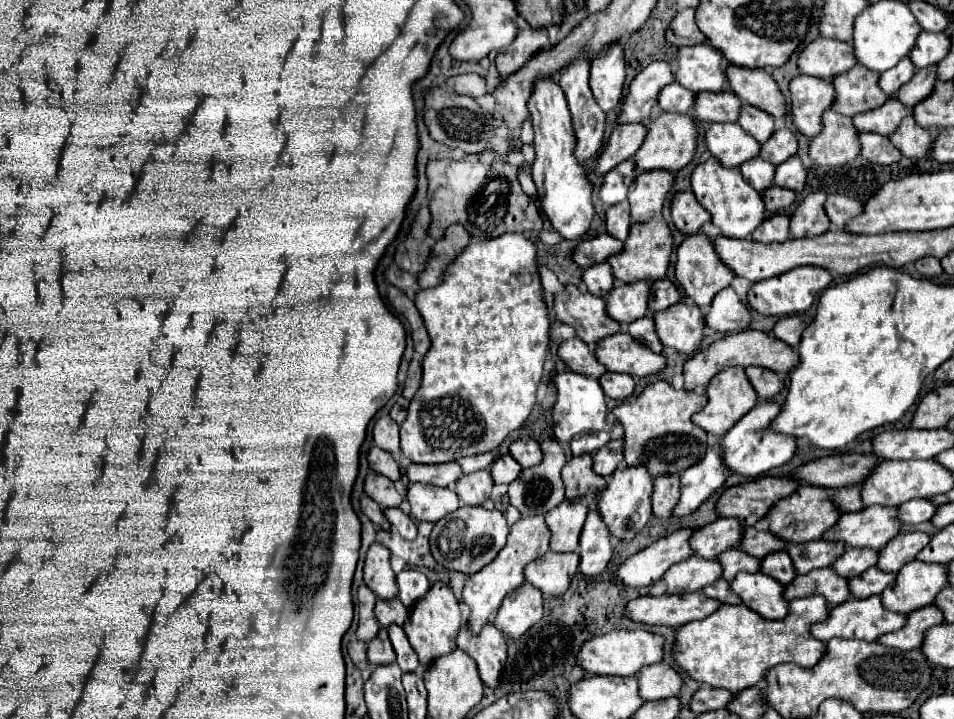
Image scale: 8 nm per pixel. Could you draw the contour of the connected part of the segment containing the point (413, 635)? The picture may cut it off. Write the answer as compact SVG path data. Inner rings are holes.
M435 583L421 599L419 603L415 603L413 611L409 613L409 619L405 623L405 635L411 643L411 647L415 649L417 657L419 657L419 669L425 671L437 657L449 655L451 651L457 649L457 633L461 629L463 621L461 621L461 611L459 611L459 603L453 595L453 591L445 585L445 583Z

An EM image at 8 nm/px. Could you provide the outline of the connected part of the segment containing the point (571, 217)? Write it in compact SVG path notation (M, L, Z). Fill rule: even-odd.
M541 79L533 87L529 99L531 121L535 127L535 163L533 163L533 181L539 191L539 205L553 223L553 227L565 237L579 241L591 231L591 221L595 217L593 207L593 183L587 179L587 173L579 159L575 157L575 131L571 123L571 113L567 99L555 79Z

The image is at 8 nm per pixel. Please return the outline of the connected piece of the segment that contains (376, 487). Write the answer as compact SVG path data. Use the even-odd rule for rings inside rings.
M371 471L371 473L367 475L367 479L365 479L365 493L367 493L373 501L377 501L383 509L399 507L401 501L403 501L403 497L401 497L401 493L395 489L393 481L387 479L387 477L383 477L383 475L379 475L379 473L375 473L375 471Z

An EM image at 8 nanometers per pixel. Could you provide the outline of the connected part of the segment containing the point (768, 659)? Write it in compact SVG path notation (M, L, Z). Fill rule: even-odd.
M823 595L793 599L789 603L789 615L781 621L763 619L745 605L723 605L713 615L677 629L677 645L673 651L675 661L695 681L739 693L747 687L759 685L767 671L779 663L813 667L827 653L827 645L817 641L809 627L827 617L829 603Z

